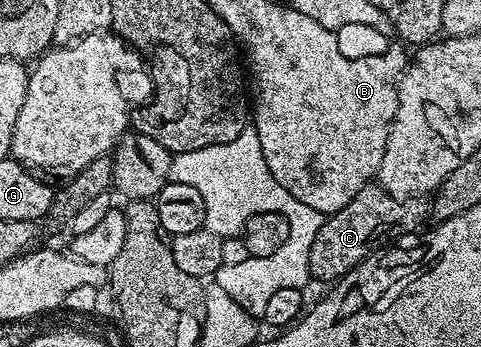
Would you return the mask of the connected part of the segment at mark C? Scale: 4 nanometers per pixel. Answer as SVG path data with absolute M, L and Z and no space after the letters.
M377 182L366 184L364 190L360 190L352 202L348 202L348 206L329 213L323 219L316 238L312 238L312 250L308 250L311 277L315 281L334 282L348 275L377 248L419 231L425 225L422 223L431 219L430 205L431 201L425 195L393 196Z

